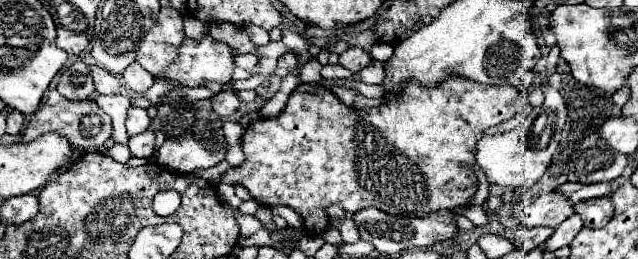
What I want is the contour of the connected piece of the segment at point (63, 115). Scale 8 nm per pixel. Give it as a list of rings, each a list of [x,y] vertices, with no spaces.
[[[51,89],[49,95],[47,95],[45,105],[29,121],[25,133],[21,135],[21,141],[23,143],[35,141],[39,135],[49,133],[49,131],[55,131],[55,133],[67,137],[77,149],[87,151],[89,147],[97,147],[97,145],[103,145],[105,141],[109,141],[109,137],[111,137],[111,119],[97,107],[95,101],[69,101],[59,91]]]

